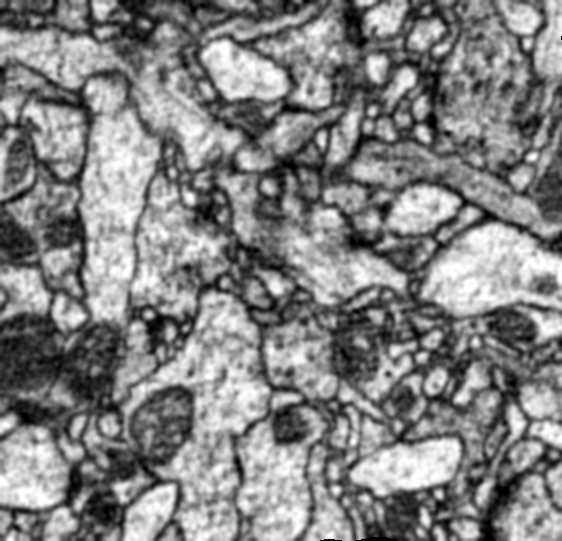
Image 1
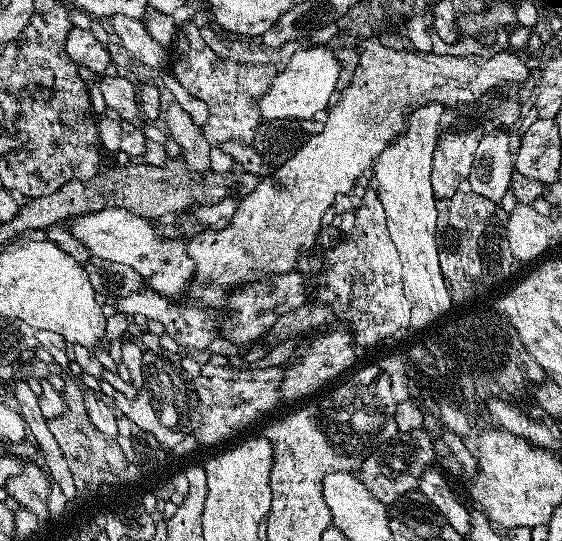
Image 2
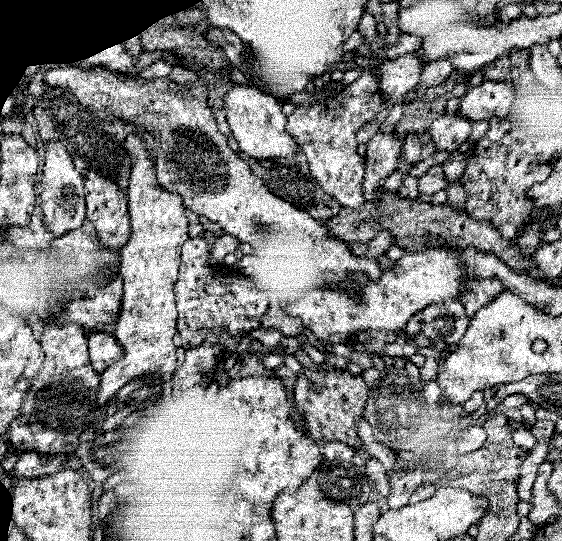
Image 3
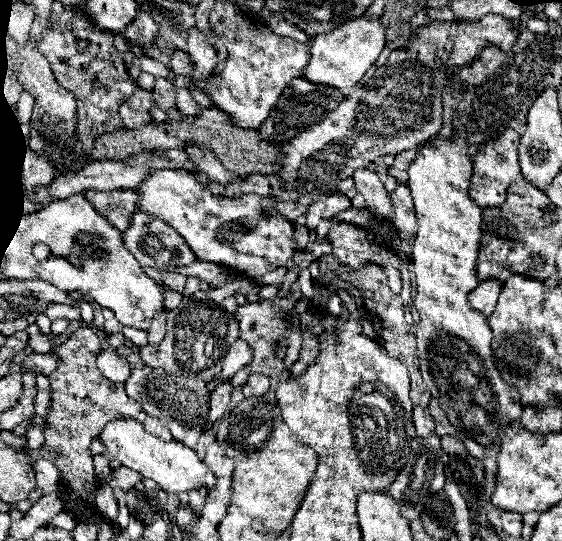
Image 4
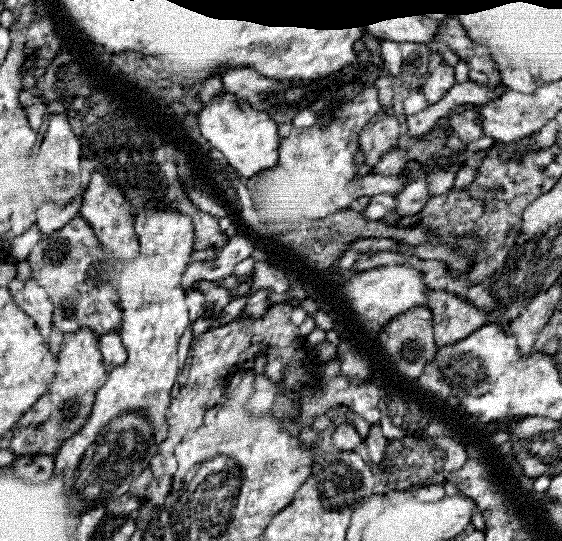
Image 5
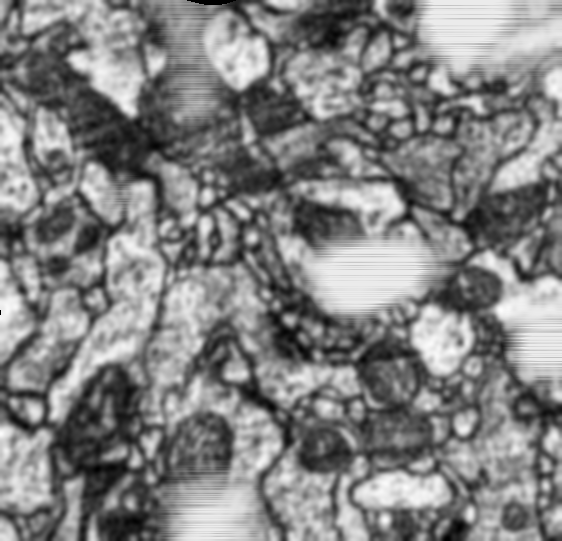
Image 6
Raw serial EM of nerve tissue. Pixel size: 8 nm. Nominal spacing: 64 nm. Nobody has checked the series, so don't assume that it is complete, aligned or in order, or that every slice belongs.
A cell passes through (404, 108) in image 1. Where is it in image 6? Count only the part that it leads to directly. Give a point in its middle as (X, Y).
(401, 130)

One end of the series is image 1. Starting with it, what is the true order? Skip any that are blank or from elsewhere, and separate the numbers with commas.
1, 2, 3, 4, 5, 6

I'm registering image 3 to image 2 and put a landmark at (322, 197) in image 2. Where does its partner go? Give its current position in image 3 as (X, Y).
(257, 236)

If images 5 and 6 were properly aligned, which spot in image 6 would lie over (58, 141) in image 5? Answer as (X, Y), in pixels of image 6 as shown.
(50, 130)

